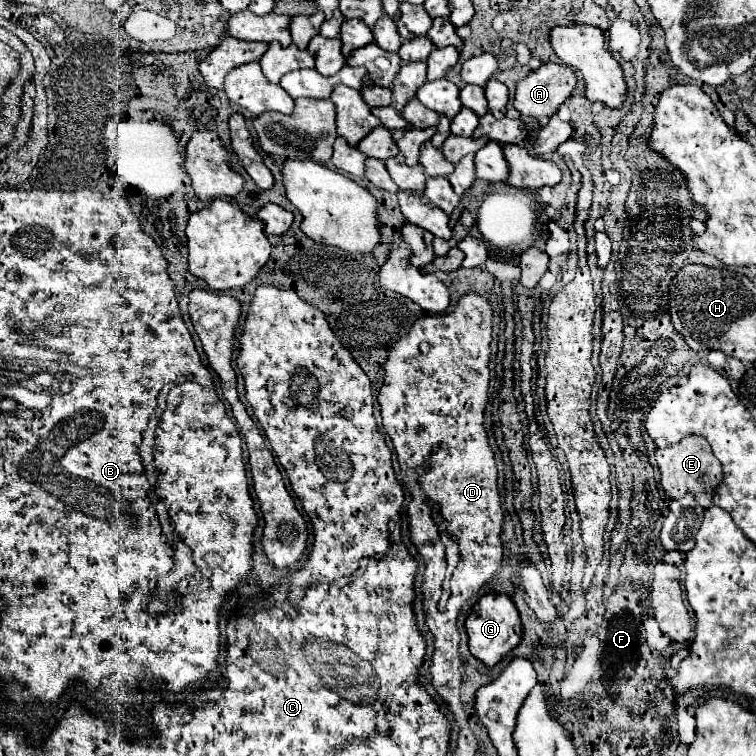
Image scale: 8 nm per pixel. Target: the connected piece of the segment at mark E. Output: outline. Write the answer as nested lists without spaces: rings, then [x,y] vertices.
[[[685,437],[681,443],[665,449],[657,449],[655,461],[661,471],[661,487],[669,499],[681,499],[687,493],[695,495],[695,501],[707,509],[713,499],[713,489],[721,483],[721,463],[715,459],[707,439],[703,437]]]

